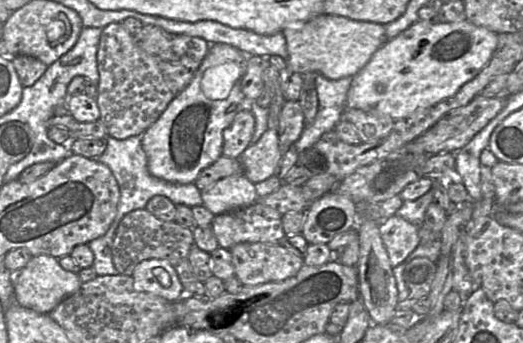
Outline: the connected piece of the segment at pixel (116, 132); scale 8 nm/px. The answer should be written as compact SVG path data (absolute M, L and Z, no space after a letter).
M110 23L103 28L97 52L97 67L99 121L105 126L107 136L117 140L142 136L176 96L167 86L156 57L136 46L132 35L121 23Z

